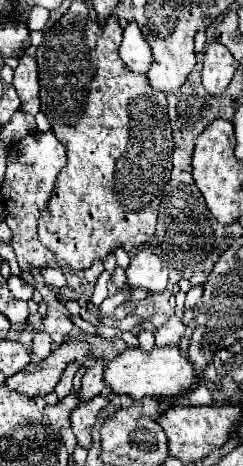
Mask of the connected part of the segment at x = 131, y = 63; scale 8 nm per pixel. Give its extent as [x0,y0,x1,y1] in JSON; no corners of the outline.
[120,21,152,73]

